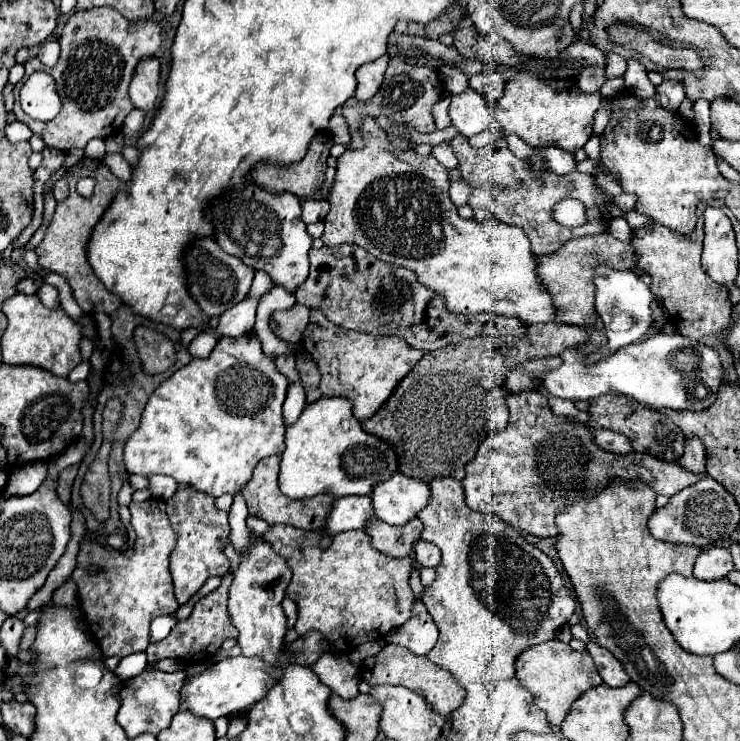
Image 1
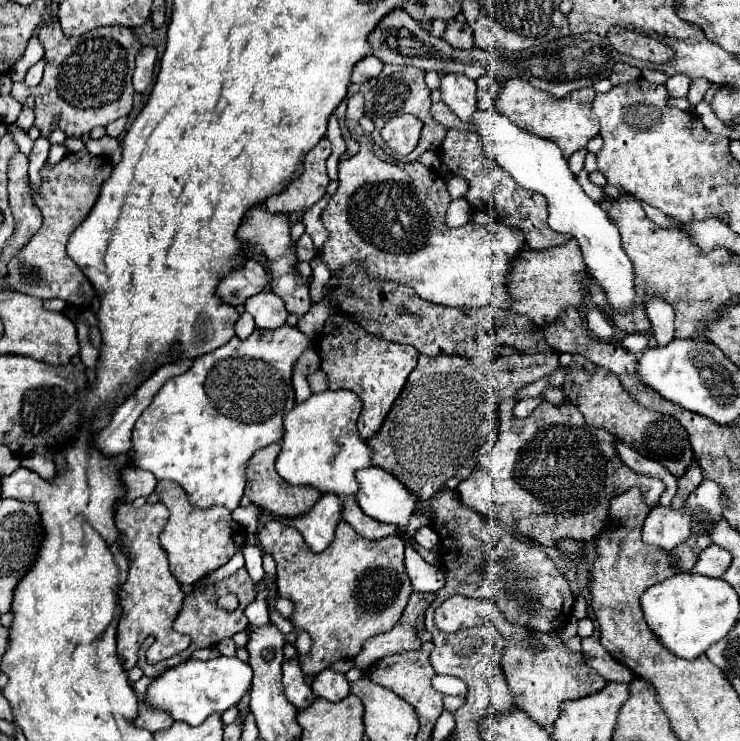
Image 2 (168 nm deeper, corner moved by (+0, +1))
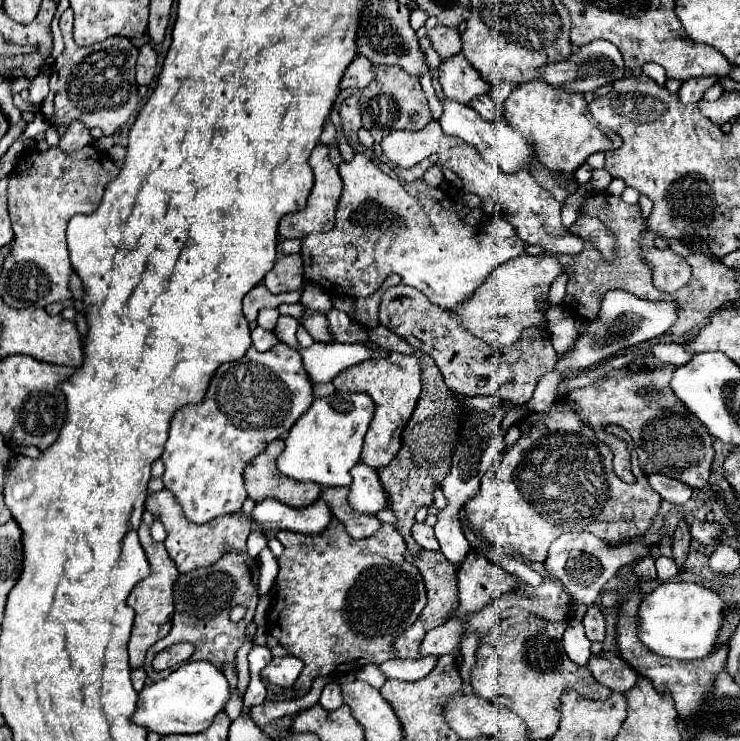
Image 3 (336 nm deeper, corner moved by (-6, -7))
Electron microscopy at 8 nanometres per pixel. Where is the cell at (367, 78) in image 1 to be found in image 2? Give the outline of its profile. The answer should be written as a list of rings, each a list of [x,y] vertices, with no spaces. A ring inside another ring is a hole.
[[[369,54],[369,56],[361,58],[361,60],[353,66],[351,82],[361,84],[361,82],[365,82],[365,80],[377,78],[381,70],[383,70],[383,62],[379,62],[379,58],[375,58],[375,56],[371,56],[371,54]]]

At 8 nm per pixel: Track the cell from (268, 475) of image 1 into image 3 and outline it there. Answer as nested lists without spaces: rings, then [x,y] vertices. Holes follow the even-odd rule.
[[[273,440],[261,456],[245,468],[245,486],[251,500],[261,502],[265,498],[275,498],[291,508],[305,508],[319,500],[321,486],[307,482],[293,482],[277,470],[277,458],[283,452],[283,440]]]

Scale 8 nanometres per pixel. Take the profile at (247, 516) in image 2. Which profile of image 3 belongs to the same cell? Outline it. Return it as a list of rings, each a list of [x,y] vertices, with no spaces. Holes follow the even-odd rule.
[[[265,500],[255,506],[251,516],[261,532],[289,530],[299,534],[323,534],[331,522],[331,510],[325,500],[317,500],[305,510],[291,510],[289,506]]]

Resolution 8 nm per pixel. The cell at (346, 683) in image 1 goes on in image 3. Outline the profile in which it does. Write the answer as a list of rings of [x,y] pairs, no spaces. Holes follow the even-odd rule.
[[[337,682],[325,684],[325,688],[323,688],[323,692],[321,692],[321,698],[319,698],[319,704],[321,704],[325,710],[337,710],[339,706],[343,706],[341,686],[339,686]]]

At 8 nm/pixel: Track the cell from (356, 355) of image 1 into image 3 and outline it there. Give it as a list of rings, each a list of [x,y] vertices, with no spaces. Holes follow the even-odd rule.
[[[389,352],[385,358],[369,358],[333,378],[333,386],[339,392],[365,392],[375,402],[375,418],[365,434],[365,446],[361,452],[361,462],[371,468],[387,466],[397,450],[401,448],[401,430],[411,418],[411,412],[421,394],[421,364],[417,356]]]

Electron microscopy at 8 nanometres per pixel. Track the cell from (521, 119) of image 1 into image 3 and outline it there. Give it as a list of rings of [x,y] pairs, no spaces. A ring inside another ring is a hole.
[[[531,80],[519,84],[503,106],[505,120],[537,146],[537,154],[541,154],[541,162],[545,162],[549,170],[575,172],[593,152],[607,152],[613,148],[609,136],[599,130],[597,122],[593,122],[583,94],[565,94],[563,90],[541,88],[539,80]]]

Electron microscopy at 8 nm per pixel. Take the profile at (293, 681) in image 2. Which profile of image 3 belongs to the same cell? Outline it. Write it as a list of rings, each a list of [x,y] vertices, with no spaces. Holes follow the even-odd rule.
[[[285,656],[285,658],[273,658],[261,672],[261,676],[269,678],[273,684],[281,688],[293,688],[295,680],[299,678],[303,670],[303,662],[295,656]]]

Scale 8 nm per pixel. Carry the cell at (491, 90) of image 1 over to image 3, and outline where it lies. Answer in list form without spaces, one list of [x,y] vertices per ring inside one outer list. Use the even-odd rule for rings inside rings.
[[[485,92],[485,94],[481,94],[481,96],[477,96],[473,102],[471,102],[471,108],[473,110],[477,110],[479,114],[481,114],[481,118],[485,118],[485,120],[493,120],[493,118],[497,118],[497,102],[491,98],[491,94],[489,92]]]

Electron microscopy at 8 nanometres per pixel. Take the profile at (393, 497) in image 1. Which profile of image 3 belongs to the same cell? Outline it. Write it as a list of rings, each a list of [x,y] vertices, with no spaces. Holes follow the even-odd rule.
[[[357,464],[351,470],[353,484],[349,486],[349,504],[361,514],[377,514],[389,508],[389,494],[383,488],[377,470],[365,464]]]

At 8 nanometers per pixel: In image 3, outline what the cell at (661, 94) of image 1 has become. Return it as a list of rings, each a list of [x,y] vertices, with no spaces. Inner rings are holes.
[[[691,78],[691,80],[685,80],[681,84],[681,90],[679,90],[679,100],[683,104],[695,104],[695,102],[701,100],[703,92],[707,88],[711,88],[715,82],[717,82],[717,78]]]

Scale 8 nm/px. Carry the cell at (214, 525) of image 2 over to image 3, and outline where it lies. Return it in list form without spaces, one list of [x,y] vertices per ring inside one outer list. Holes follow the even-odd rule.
[[[161,490],[155,492],[147,498],[147,510],[155,516],[159,516],[159,520],[165,526],[167,538],[165,538],[165,548],[171,556],[171,560],[177,564],[177,570],[181,574],[193,572],[197,568],[205,568],[205,566],[213,566],[217,560],[223,558],[225,552],[229,552],[229,548],[233,548],[235,552],[245,552],[247,550],[247,536],[251,534],[251,524],[245,518],[243,512],[239,514],[229,514],[225,518],[215,518],[213,522],[207,524],[193,524],[185,518],[181,504],[177,502],[177,498],[173,496],[171,490]]]

